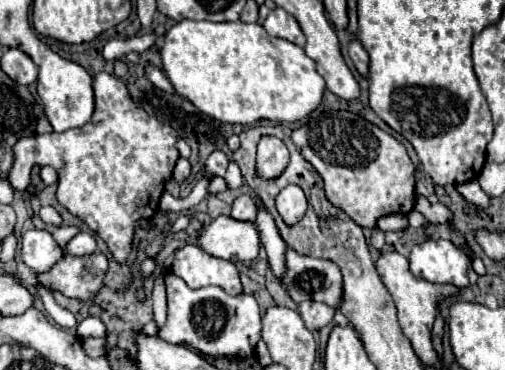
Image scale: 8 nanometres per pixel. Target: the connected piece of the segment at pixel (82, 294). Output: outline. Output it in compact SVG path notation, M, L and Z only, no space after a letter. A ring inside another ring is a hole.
M103 254L91 256L63 256L49 272L37 276L39 284L59 290L67 298L93 300L99 292L107 272L107 258Z

